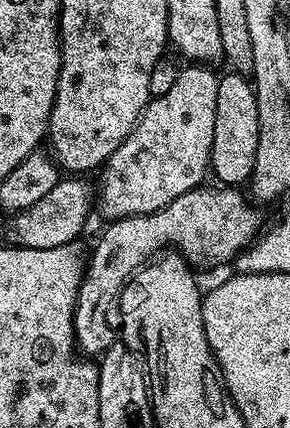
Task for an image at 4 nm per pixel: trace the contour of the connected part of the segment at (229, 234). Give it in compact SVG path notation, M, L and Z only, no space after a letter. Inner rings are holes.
M200 186L181 194L160 211L149 215L126 216L106 225L92 256L90 253L89 267L83 275L82 286L87 288L87 296L83 296L83 300L91 300L91 304L87 304L87 312L99 312L95 304L103 304L103 300L115 304L111 296L119 298L121 285L159 249L173 247L193 264L215 264L230 263L240 252L251 247L260 235L261 228L258 214L251 212L250 206L243 201L242 191L231 186L207 187Z

